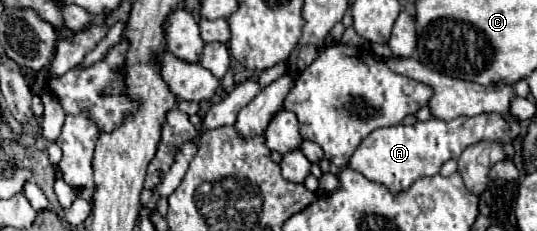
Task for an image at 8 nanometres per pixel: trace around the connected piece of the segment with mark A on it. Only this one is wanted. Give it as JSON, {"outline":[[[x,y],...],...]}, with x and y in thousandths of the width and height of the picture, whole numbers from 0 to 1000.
{"outline":[[[892,494],[881,511],[858,502],[851,519],[795,519],[773,528],[769,545],[724,545],[691,571],[654,675],[650,719],[672,745],[680,771],[721,805],[732,831],[762,814],[777,771],[818,753],[821,719],[832,693],[851,693],[858,658],[892,615],[922,615],[937,632],[940,693],[955,693],[959,641],[948,597],[948,519],[937,494]]]}

